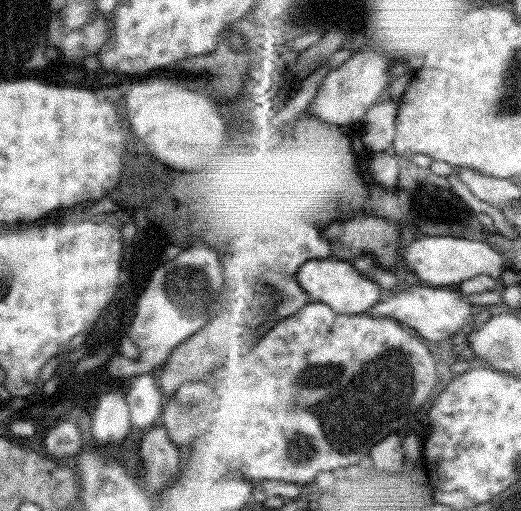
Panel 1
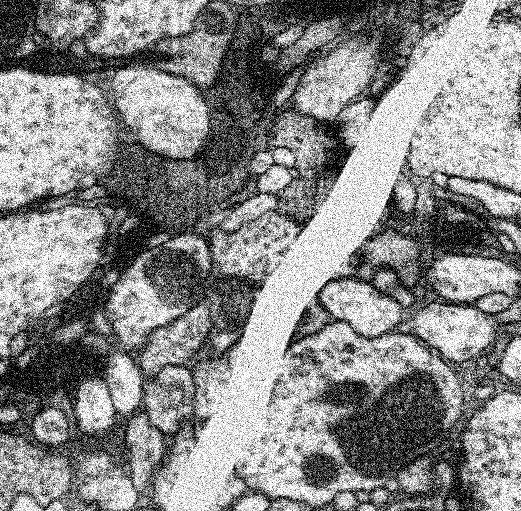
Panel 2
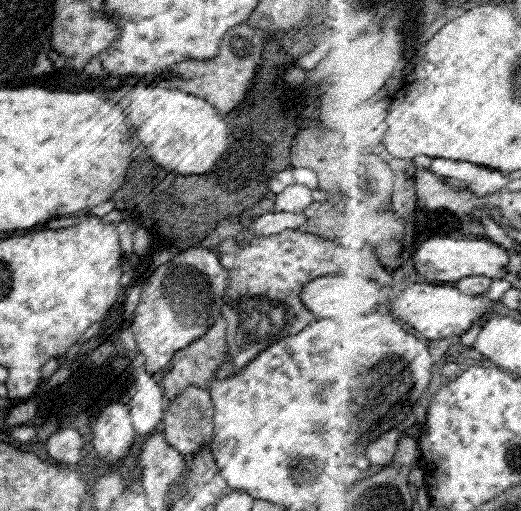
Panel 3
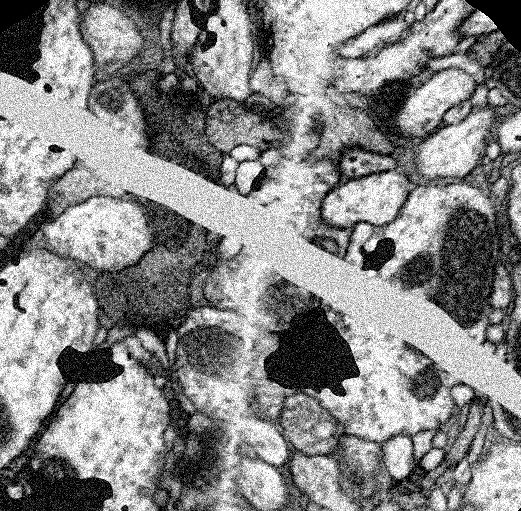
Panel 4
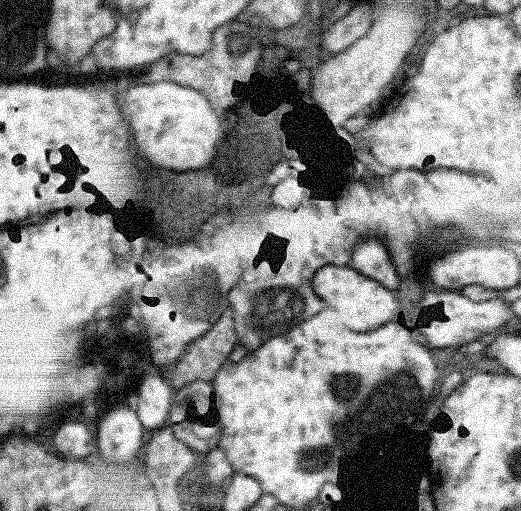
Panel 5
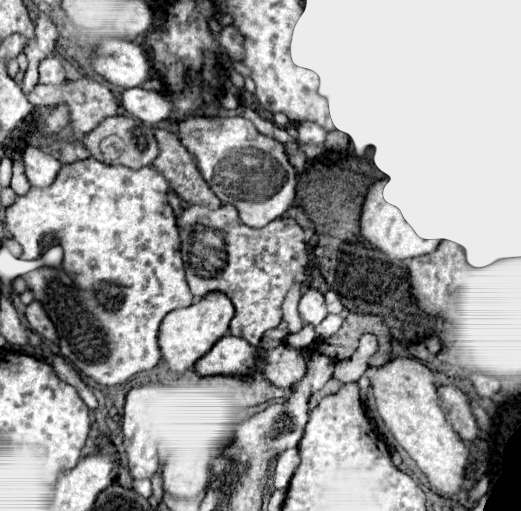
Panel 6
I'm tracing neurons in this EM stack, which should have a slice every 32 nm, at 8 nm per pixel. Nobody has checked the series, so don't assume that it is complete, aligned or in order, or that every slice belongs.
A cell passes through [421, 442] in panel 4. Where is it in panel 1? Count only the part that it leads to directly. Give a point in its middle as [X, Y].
[267, 489]

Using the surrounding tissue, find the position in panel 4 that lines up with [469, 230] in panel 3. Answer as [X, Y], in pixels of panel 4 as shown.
[416, 78]

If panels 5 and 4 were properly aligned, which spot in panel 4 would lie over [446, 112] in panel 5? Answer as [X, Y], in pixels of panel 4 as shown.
[315, 15]

